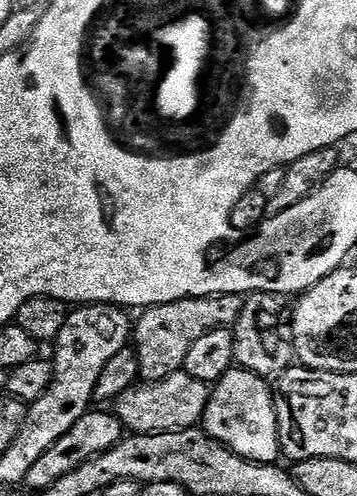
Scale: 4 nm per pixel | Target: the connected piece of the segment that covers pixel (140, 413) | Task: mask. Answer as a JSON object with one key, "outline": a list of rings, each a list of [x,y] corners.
{"outline":[[[184,371],[172,373],[162,381],[150,381],[128,389],[115,402],[115,412],[130,434],[170,433],[194,428],[204,418],[209,402],[210,386],[187,375]]]}

